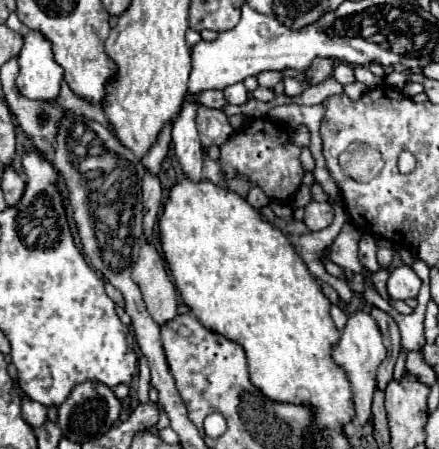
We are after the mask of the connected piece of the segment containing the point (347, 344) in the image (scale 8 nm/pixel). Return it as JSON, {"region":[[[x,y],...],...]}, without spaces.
{"region":[[[354,312],[348,316],[346,326],[340,332],[338,344],[332,346],[332,360],[346,372],[356,404],[356,418],[352,424],[364,424],[370,418],[370,406],[372,406],[372,396],[376,390],[376,370],[380,362],[386,358],[386,348],[382,344],[382,334],[376,324],[376,320],[368,312]]]}

